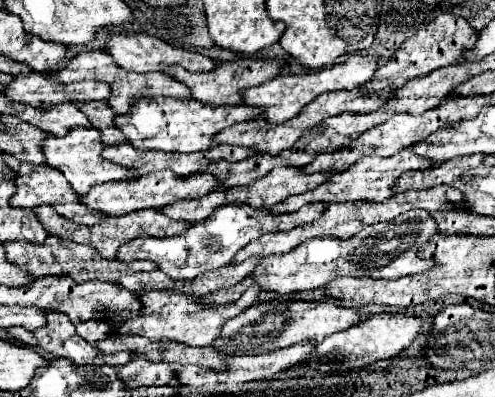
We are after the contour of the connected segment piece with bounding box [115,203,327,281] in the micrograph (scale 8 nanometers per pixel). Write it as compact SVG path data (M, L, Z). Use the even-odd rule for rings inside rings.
M311 203L311 205L303 205L295 213L273 217L267 211L251 209L247 205L223 205L223 207L215 209L207 221L185 229L181 235L167 237L167 239L155 239L155 237L135 239L135 241L119 247L115 259L117 261L149 259L157 265L159 271L163 271L173 281L195 279L197 275L201 275L205 271L215 271L223 265L229 265L231 259L235 257L235 253L239 249L243 249L247 243L259 239L259 235L275 233L275 231L291 231L293 227L319 219L319 213L323 213L325 209L327 209L327 205L323 205L323 203Z

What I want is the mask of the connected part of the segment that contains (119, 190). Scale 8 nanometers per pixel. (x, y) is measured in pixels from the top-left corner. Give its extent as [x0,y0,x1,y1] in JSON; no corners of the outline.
[79,171,217,217]

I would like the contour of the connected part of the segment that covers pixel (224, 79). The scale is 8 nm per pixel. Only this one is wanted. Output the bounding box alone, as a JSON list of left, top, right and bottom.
[167,59,281,105]

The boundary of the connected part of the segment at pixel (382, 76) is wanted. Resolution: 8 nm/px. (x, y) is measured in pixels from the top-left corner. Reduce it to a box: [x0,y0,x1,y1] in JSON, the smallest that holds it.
[359,13,477,95]

